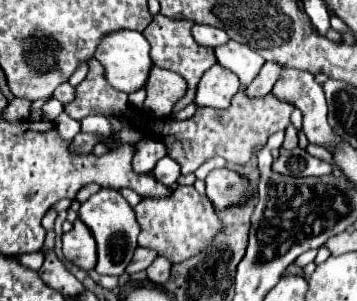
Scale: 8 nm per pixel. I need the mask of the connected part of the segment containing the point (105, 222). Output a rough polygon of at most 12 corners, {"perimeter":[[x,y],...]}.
{"perimeter":[[118,190],[78,210],[98,244],[98,274],[120,276],[140,226]]}

